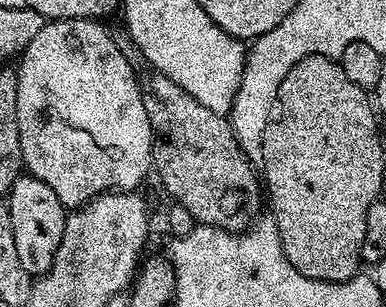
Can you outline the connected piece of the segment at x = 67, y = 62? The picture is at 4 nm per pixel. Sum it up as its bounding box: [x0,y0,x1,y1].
[17,19,153,209]

